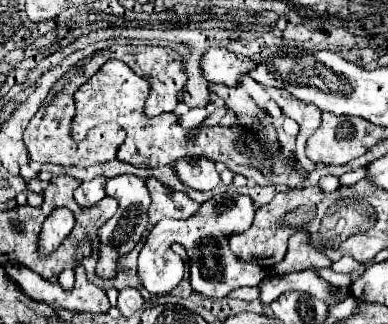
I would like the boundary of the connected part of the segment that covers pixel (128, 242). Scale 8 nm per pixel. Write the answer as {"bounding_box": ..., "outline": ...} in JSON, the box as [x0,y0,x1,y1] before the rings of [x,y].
{"bounding_box":[96,174,150,278],"outline":[[[122,174],[122,176],[108,178],[106,180],[106,194],[118,198],[122,202],[122,212],[124,212],[122,216],[110,218],[98,234],[100,236],[100,262],[98,262],[96,272],[102,278],[112,278],[116,274],[116,258],[130,252],[146,230],[146,218],[148,218],[146,210],[148,210],[148,204],[150,204],[150,194],[144,186],[144,180],[134,176],[134,174]]]}

